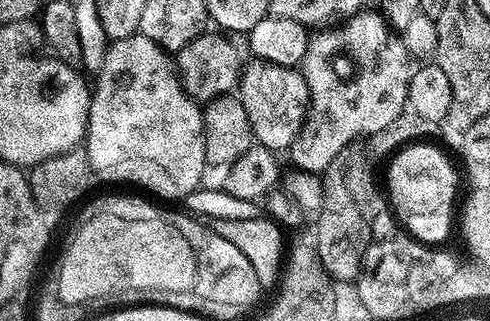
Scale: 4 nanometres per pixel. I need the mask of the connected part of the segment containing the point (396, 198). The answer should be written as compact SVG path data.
M413 141L400 148L388 160L384 190L392 210L402 216L415 213L435 213L443 206L453 207L457 195L457 171L453 163L429 141Z

